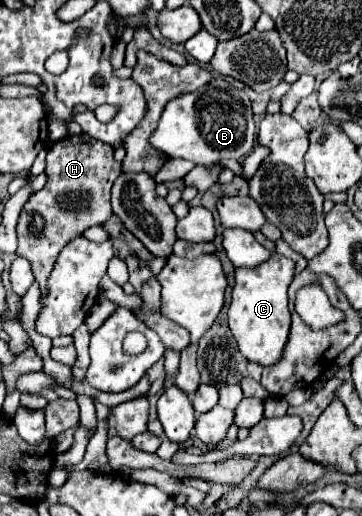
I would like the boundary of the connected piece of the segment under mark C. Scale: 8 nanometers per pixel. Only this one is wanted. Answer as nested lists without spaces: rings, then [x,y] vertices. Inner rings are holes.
[[[272,253],[268,261],[258,267],[238,267],[234,271],[232,303],[228,309],[228,323],[234,339],[238,341],[240,353],[248,361],[260,365],[272,365],[282,355],[282,349],[290,331],[290,311],[286,289],[294,279],[294,261]]]

